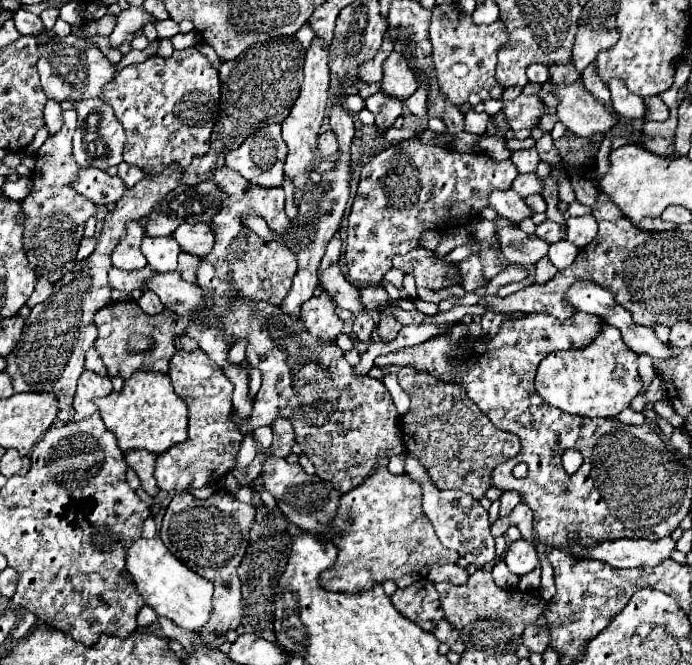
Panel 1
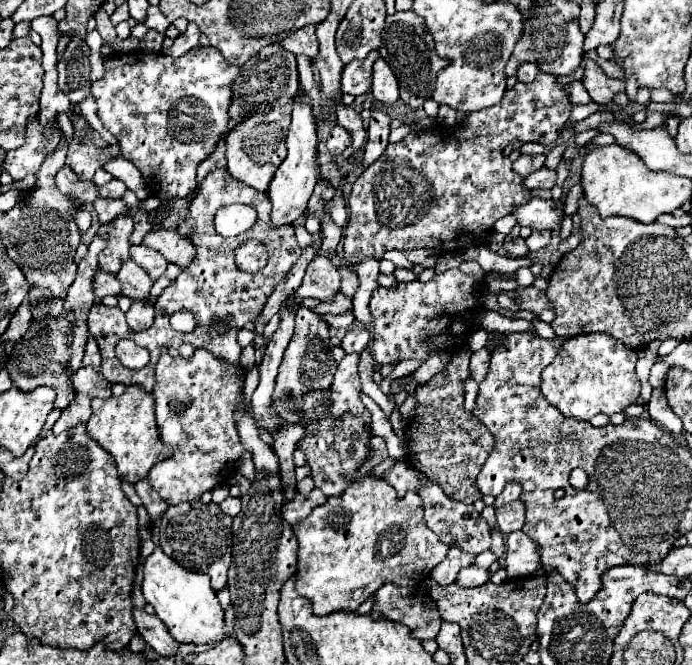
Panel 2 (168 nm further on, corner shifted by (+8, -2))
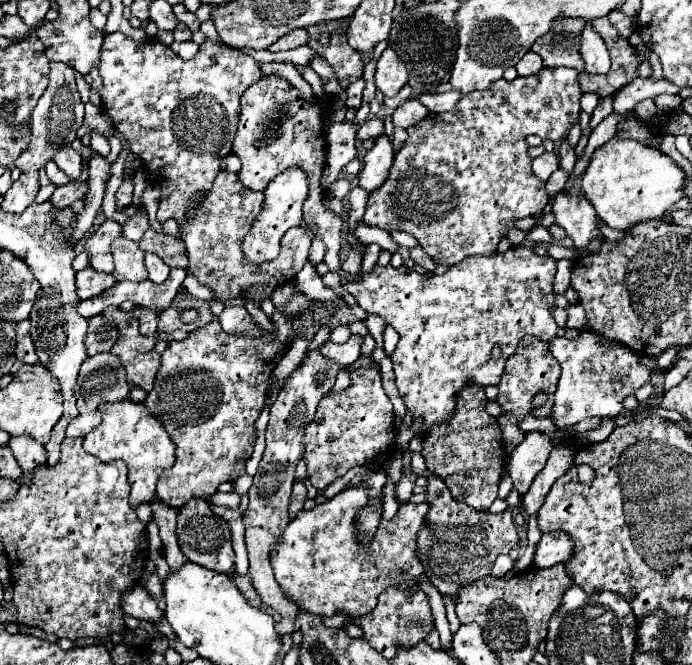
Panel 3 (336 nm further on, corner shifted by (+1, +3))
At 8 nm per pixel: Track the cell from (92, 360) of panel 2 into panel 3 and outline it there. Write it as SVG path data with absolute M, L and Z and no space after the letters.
M93 316L89 318L89 328L87 328L87 354L95 356L101 352L109 352L111 346L115 344L115 324L111 320L105 320L103 316Z

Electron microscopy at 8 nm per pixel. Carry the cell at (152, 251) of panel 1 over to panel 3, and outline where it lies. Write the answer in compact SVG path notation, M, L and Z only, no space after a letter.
M145 254L145 266L149 272L149 280L155 284L161 284L169 276L169 270L171 270L157 254Z

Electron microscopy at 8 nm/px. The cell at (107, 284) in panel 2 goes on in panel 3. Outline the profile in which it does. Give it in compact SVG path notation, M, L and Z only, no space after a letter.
M91 266L83 268L77 272L77 294L81 300L87 300L87 298L93 298L97 294L101 294L103 290L115 286L117 280L113 278L113 274L107 274L107 272L99 272Z

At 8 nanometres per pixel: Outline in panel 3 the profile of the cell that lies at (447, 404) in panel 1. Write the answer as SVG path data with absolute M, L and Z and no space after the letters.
M469 384L455 396L451 420L433 424L423 438L423 458L431 472L445 480L451 496L475 510L487 510L497 498L503 466L501 428L493 416L485 412L485 392L481 386Z

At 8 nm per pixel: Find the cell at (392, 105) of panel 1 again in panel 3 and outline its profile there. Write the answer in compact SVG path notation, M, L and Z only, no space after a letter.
M381 134L373 148L365 154L363 160L363 170L359 172L359 186L365 188L367 192L379 188L383 184L383 178L387 178L387 172L393 162L393 146L387 134Z

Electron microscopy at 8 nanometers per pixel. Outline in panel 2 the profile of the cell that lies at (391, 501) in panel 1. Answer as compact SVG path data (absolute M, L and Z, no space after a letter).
M372 475L348 485L340 497L328 497L324 505L316 507L304 521L296 523L292 531L298 539L298 571L294 585L302 597L310 599L312 613L316 615L356 611L370 595L376 593L380 585L386 583L418 587L430 577L430 571L450 549L440 543L428 525L424 525L424 507L418 493L406 493L404 499L398 499L392 485Z

